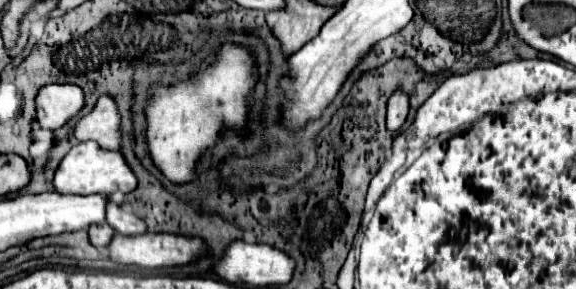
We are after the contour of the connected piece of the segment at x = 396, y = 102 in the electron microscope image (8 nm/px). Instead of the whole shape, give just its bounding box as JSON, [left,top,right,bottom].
[387,92,409,132]

